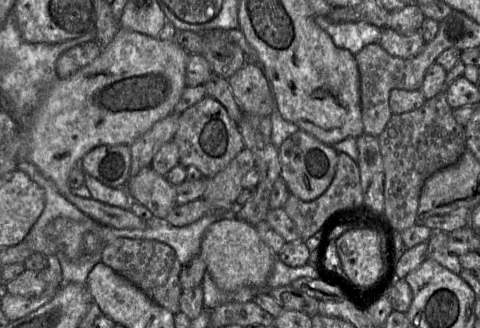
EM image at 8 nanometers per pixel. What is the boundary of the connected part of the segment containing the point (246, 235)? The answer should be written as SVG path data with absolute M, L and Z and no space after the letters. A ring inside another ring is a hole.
M224 216L209 226L201 242L199 255L205 261L207 273L223 291L267 286L276 254L259 237L255 226L234 216Z

